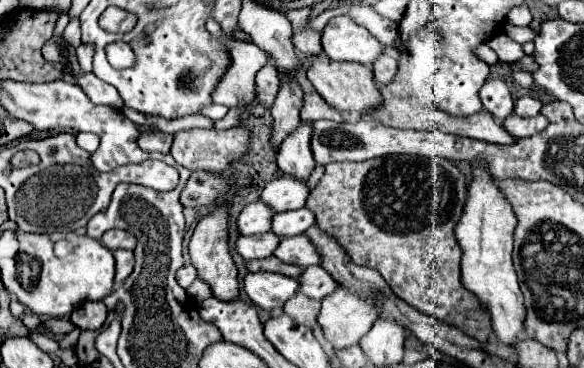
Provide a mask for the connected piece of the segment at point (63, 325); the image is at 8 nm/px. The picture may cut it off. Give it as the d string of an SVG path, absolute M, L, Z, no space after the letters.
M45 319L43 329L53 335L67 335L69 331L75 329L75 325L69 319Z

